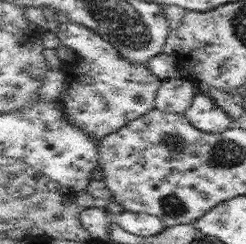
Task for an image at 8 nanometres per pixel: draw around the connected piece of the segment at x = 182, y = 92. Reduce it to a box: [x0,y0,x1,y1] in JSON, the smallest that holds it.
[156,77,197,114]

